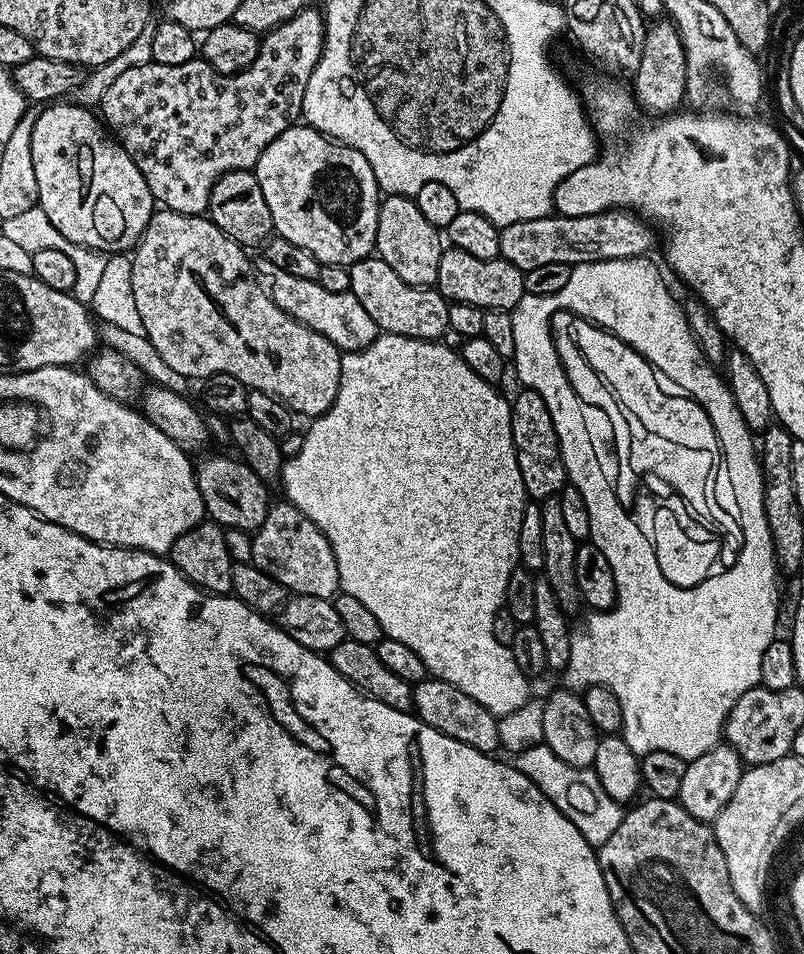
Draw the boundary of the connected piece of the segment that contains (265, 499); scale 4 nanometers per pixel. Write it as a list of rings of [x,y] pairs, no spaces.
[[[204,456],[195,461],[196,485],[202,494],[205,513],[215,520],[221,528],[237,528],[249,534],[266,522],[270,503],[269,485],[263,484],[250,470],[250,466],[239,458],[231,460],[228,456]]]

